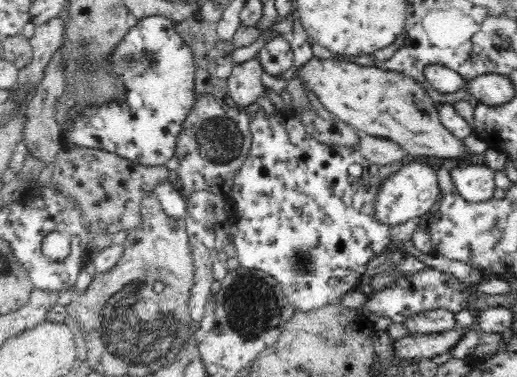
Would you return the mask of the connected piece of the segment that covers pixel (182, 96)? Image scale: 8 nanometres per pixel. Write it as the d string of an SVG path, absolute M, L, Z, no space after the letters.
M149 16L135 23L112 56L115 67L119 69L120 76L125 82L130 100L122 104L112 102L108 106L83 108L83 113L73 122L65 136L60 134L64 145L78 144L88 148L104 148L108 152L116 152L118 156L124 156L144 166L160 166L174 156L176 134L182 130L182 122L194 104L194 72L201 65L201 62L194 60L188 46L174 31L174 26L175 23L170 19L160 16Z

